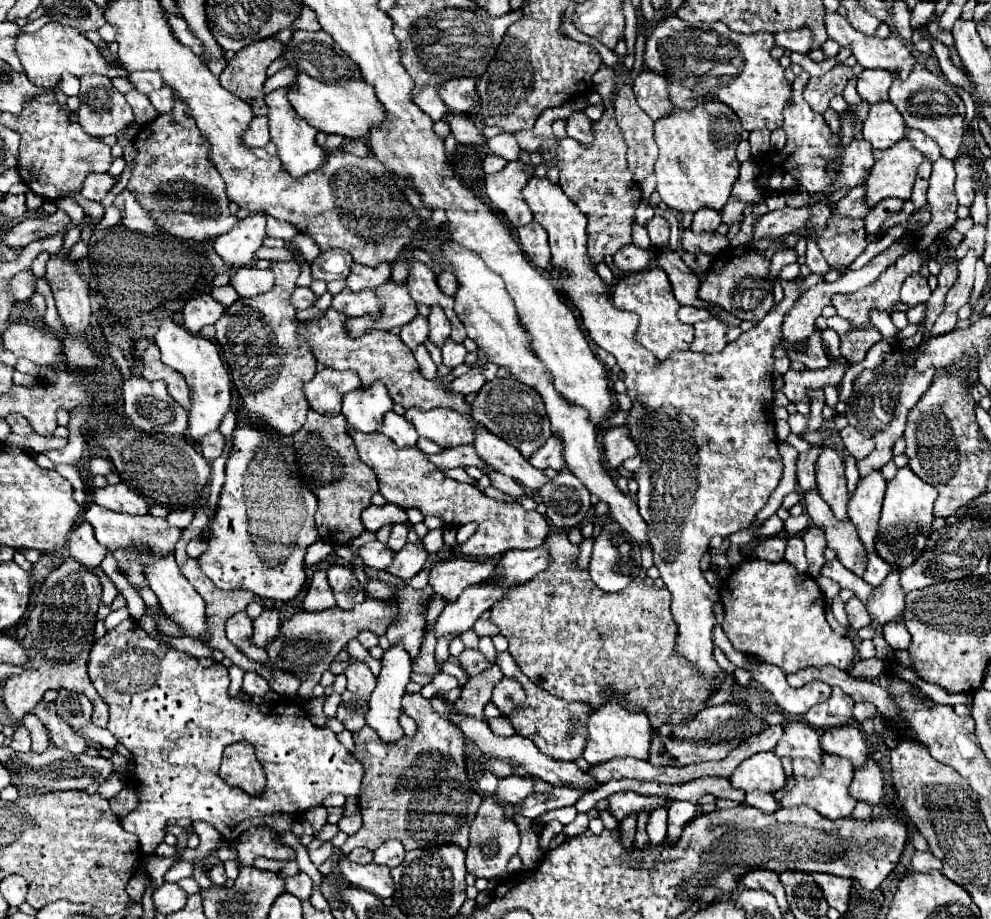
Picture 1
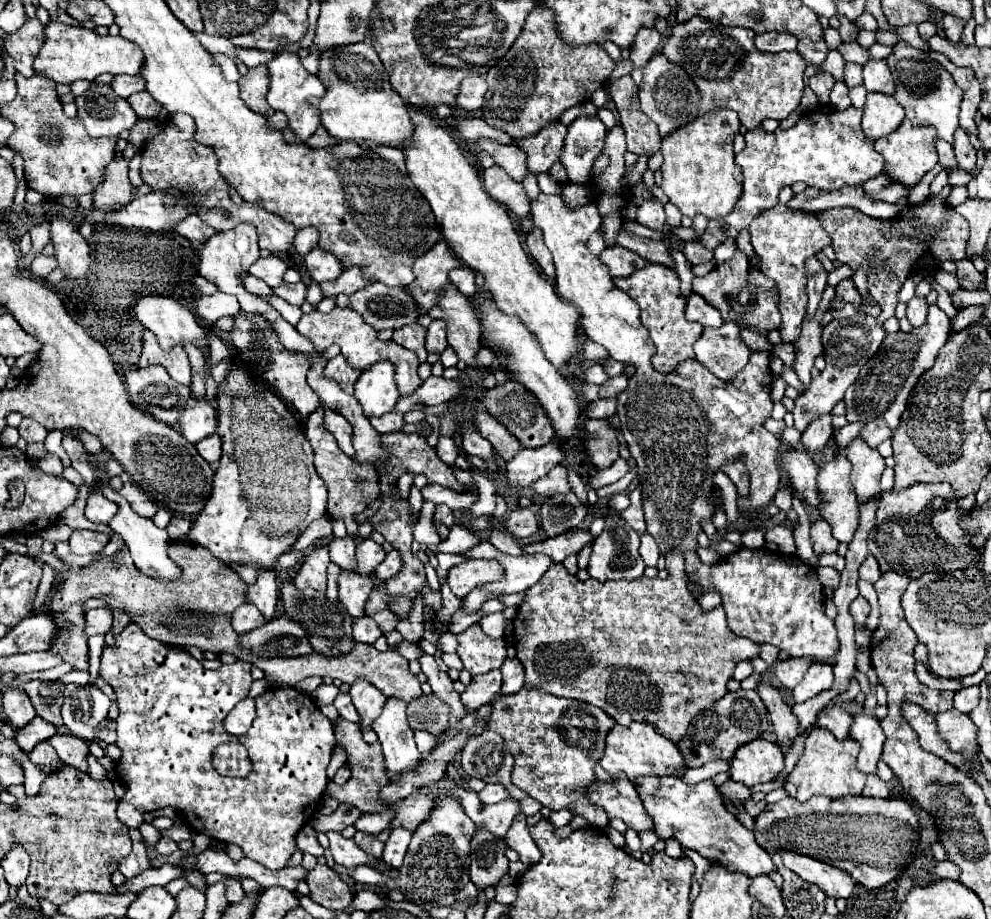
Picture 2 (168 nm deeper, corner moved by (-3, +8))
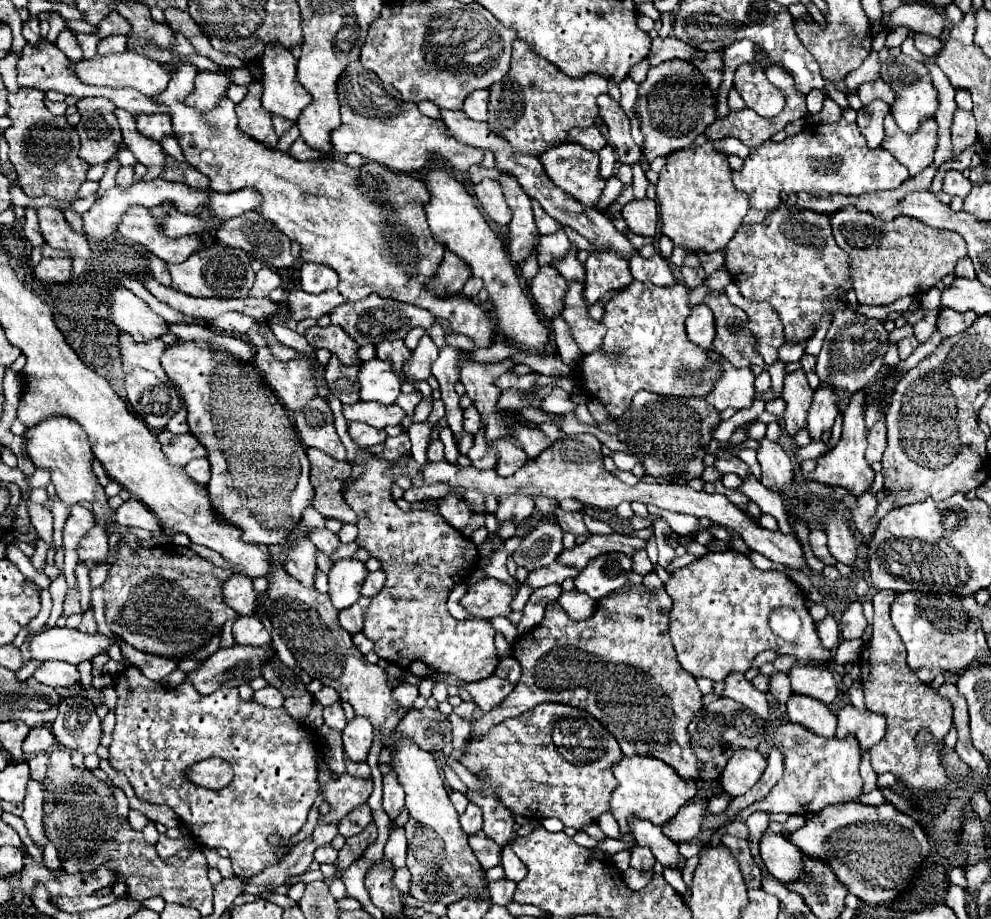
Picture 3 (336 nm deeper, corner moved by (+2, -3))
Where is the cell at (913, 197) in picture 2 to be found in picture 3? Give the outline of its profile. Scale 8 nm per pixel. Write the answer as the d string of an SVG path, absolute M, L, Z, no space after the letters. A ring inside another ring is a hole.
M899 54L897 58L889 58L885 64L881 64L881 78L893 88L893 92L897 94L895 96L895 102L891 106L891 114L897 122L897 126L905 132L905 134L913 134L919 130L921 122L925 120L931 120L935 118L935 112L939 108L939 98L937 98L937 90L931 82L931 76L929 76L929 70L913 60L911 56L905 56L905 54Z

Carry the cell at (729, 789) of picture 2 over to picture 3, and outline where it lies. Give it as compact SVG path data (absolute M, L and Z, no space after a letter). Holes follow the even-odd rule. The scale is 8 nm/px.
M693 800L691 804L683 806L673 820L669 820L663 826L663 832L667 838L675 842L685 842L691 840L699 834L701 822L707 816L707 800Z

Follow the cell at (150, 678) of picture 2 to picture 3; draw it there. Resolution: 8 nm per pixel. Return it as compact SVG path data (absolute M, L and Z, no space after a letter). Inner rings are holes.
M137 666L125 668L119 678L129 684L115 684L117 722L109 746L109 764L129 778L135 796L141 802L171 806L179 820L191 830L197 844L229 850L237 878L253 878L265 868L279 864L283 858L283 846L271 844L269 836L281 840L295 836L305 826L307 814L317 798L317 760L321 756L321 746L315 740L315 732L309 732L301 722L291 718L285 708L243 702L237 688L223 686L217 692L203 696L195 692L195 686L189 680L183 680L179 688L169 690L161 682L149 680ZM211 756L227 760L235 770L233 782L223 790L199 788L185 778L189 766Z

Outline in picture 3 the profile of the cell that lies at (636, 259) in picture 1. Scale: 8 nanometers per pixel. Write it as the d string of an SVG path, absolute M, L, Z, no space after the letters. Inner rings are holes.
M591 252L585 262L585 300L595 304L605 292L625 288L633 282L629 262L613 252Z

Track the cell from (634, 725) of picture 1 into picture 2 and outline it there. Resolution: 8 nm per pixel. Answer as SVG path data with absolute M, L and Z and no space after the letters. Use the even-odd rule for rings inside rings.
M632 723L630 729L622 725L614 725L614 729L606 737L606 751L600 759L600 765L604 771L608 771L614 779L618 779L622 773L628 777L630 783L636 783L642 775L656 775L656 777L682 777L686 763L682 753L676 749L672 741L668 741L664 735L656 733L652 725L646 723Z

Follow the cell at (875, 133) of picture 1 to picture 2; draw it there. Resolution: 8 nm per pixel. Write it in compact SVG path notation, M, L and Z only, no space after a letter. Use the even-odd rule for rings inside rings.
M868 93L862 117L862 131L870 139L880 139L890 135L896 125L904 121L904 109L892 95L882 93Z

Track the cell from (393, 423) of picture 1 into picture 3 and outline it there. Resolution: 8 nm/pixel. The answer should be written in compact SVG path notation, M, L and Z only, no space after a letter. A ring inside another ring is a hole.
M351 422L349 424L349 434L363 448L371 448L371 446L387 440L387 434L383 430L371 428L369 424L363 424L363 422Z

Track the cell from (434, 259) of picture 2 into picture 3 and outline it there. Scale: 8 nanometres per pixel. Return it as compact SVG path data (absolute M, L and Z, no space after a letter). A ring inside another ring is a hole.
M445 250L445 256L435 272L435 276L431 276L425 282L425 288L437 296L443 296L443 292L457 296L463 290L463 284L467 282L467 278L471 276L471 270L467 268L467 264L463 264L463 260L457 260L457 256L453 252Z

